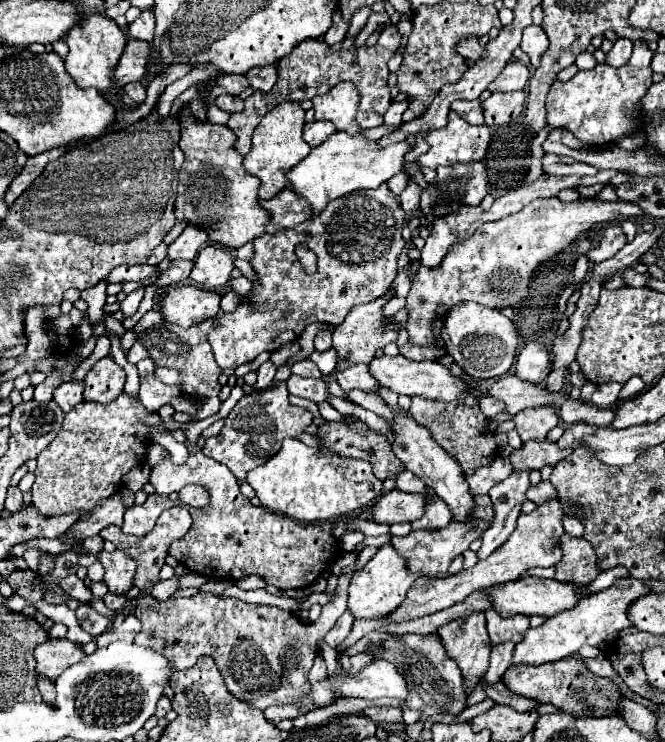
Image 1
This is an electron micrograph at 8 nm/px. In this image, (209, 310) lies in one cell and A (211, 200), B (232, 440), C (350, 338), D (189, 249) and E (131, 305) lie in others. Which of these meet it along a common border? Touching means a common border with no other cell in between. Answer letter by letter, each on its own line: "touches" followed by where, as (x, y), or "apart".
A: apart
B: apart
C: apart
D: apart
E: apart

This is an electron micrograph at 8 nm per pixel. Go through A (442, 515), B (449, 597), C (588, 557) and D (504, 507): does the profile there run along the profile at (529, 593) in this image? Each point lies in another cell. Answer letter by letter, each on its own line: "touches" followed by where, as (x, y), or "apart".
A: apart
B: touches (512, 580)
C: touches (568, 581)
D: apart

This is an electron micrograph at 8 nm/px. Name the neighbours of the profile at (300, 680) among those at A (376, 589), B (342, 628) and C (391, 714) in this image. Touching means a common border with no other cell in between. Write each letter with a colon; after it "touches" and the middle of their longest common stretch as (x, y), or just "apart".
A: touches (347, 591)
B: touches (334, 624)
C: apart

